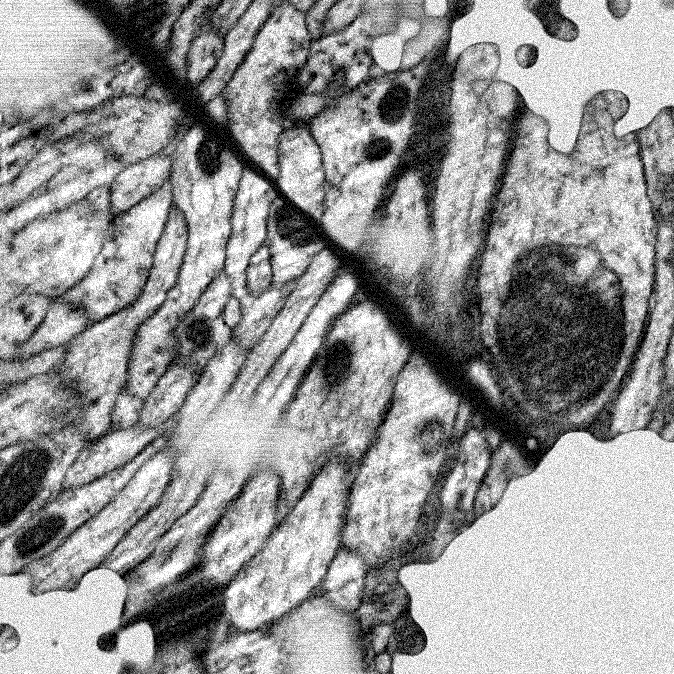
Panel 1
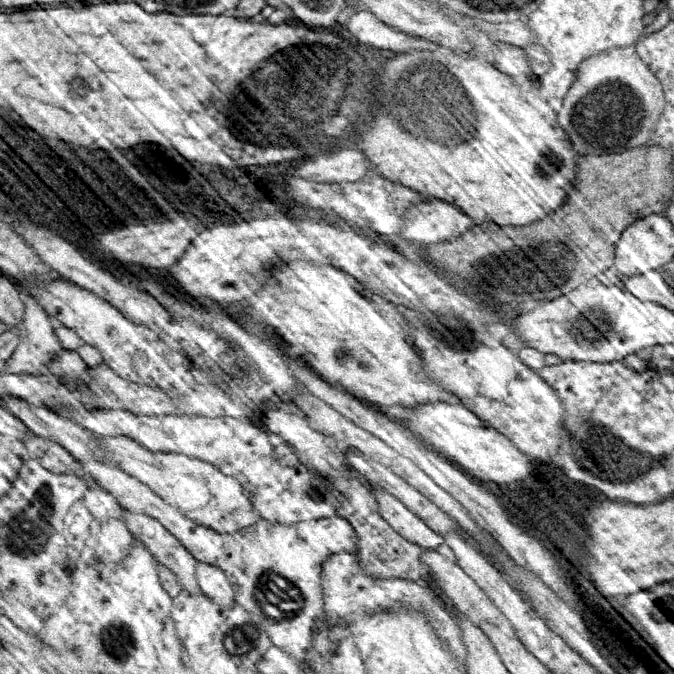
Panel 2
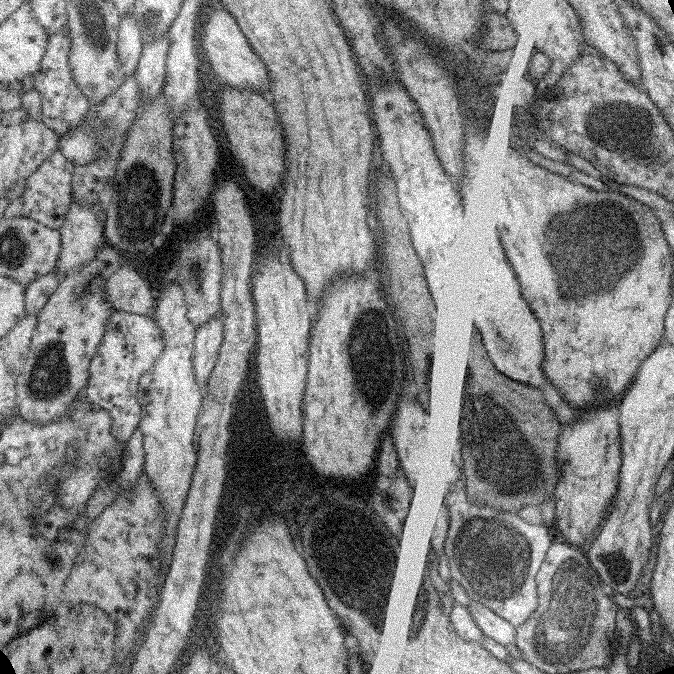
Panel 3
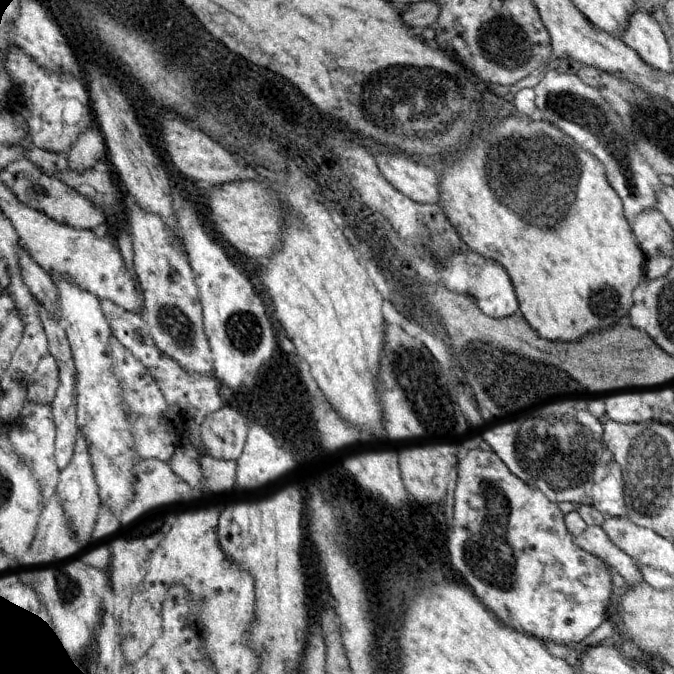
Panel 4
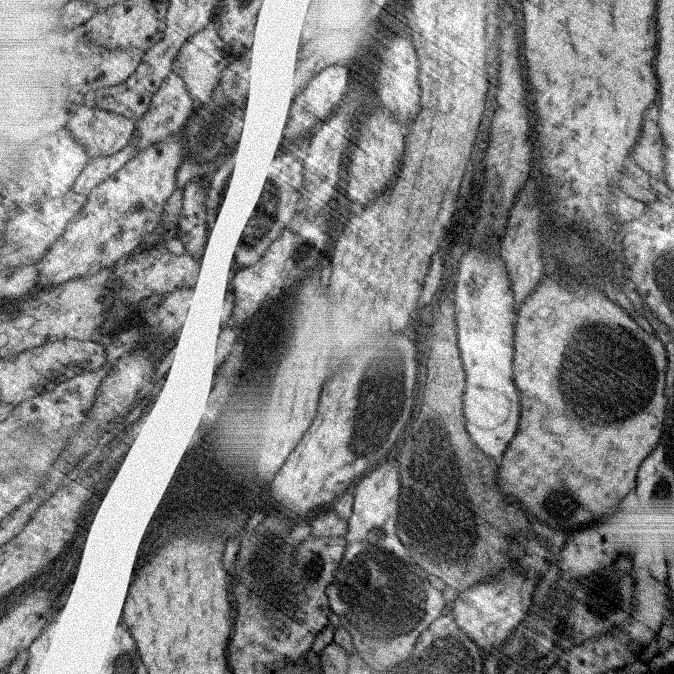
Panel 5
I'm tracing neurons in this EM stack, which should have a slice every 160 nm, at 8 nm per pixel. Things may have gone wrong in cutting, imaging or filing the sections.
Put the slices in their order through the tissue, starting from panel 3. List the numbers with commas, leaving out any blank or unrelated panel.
3, 5, 4, 2, 1

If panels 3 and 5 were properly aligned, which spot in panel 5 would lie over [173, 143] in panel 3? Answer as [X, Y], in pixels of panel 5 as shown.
[298, 106]

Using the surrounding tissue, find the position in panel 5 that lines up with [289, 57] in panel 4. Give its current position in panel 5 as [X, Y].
[544, 127]

